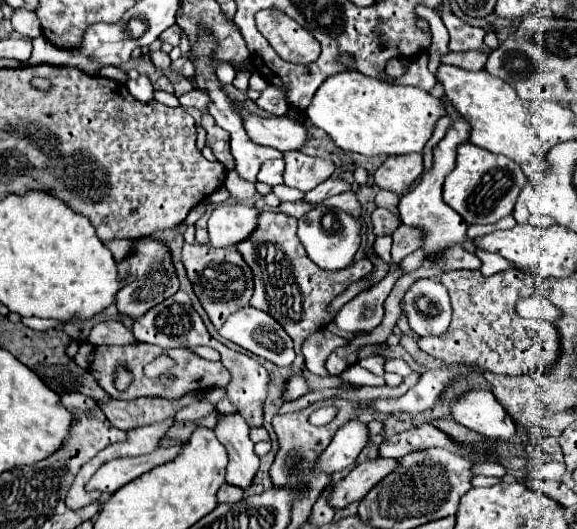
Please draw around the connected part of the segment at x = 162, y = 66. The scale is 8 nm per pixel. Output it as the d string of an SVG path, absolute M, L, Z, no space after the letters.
M158 50L158 52L152 52L152 64L158 68L158 70L162 70L162 72L170 72L170 66L172 66L172 60L170 60L170 56L168 54L164 54L162 50Z

